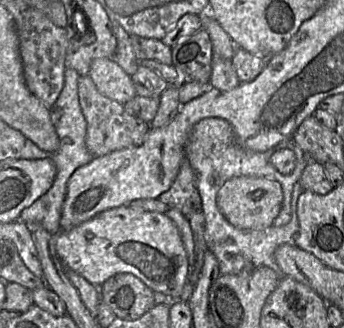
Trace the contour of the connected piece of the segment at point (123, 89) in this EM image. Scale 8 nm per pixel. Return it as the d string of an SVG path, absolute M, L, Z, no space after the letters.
M96 58L88 76L98 91L122 105L137 95L132 78L112 58Z

